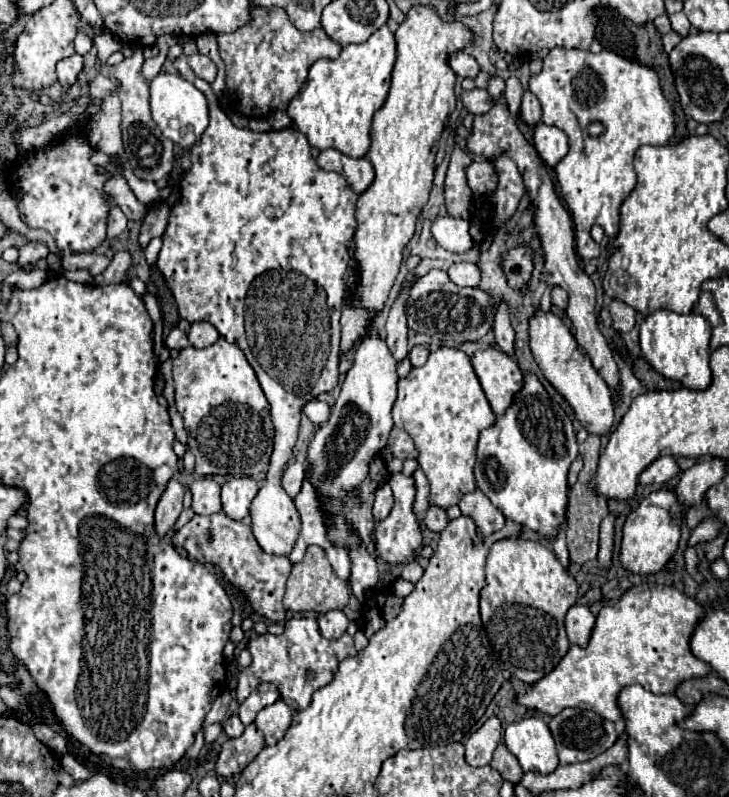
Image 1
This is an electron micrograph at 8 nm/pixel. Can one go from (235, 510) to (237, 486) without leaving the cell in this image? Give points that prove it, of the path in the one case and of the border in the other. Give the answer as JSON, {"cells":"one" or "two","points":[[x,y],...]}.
{"cells":"one","points":[[237,508],[242,491]]}

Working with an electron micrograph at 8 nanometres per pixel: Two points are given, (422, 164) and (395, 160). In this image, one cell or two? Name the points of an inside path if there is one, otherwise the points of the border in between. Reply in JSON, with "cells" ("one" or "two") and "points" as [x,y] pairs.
{"cells":"one","points":[[413,151]]}

